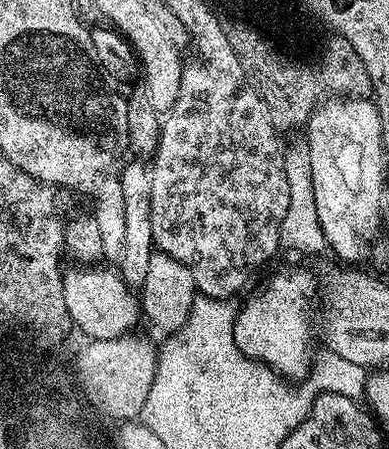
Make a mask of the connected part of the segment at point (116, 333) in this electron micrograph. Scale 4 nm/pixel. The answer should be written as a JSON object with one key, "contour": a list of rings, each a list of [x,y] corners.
{"contour":[[[74,265],[63,274],[64,305],[68,305],[71,324],[87,336],[87,340],[123,339],[140,323],[140,299],[122,276],[113,270],[101,271],[98,265]]]}

